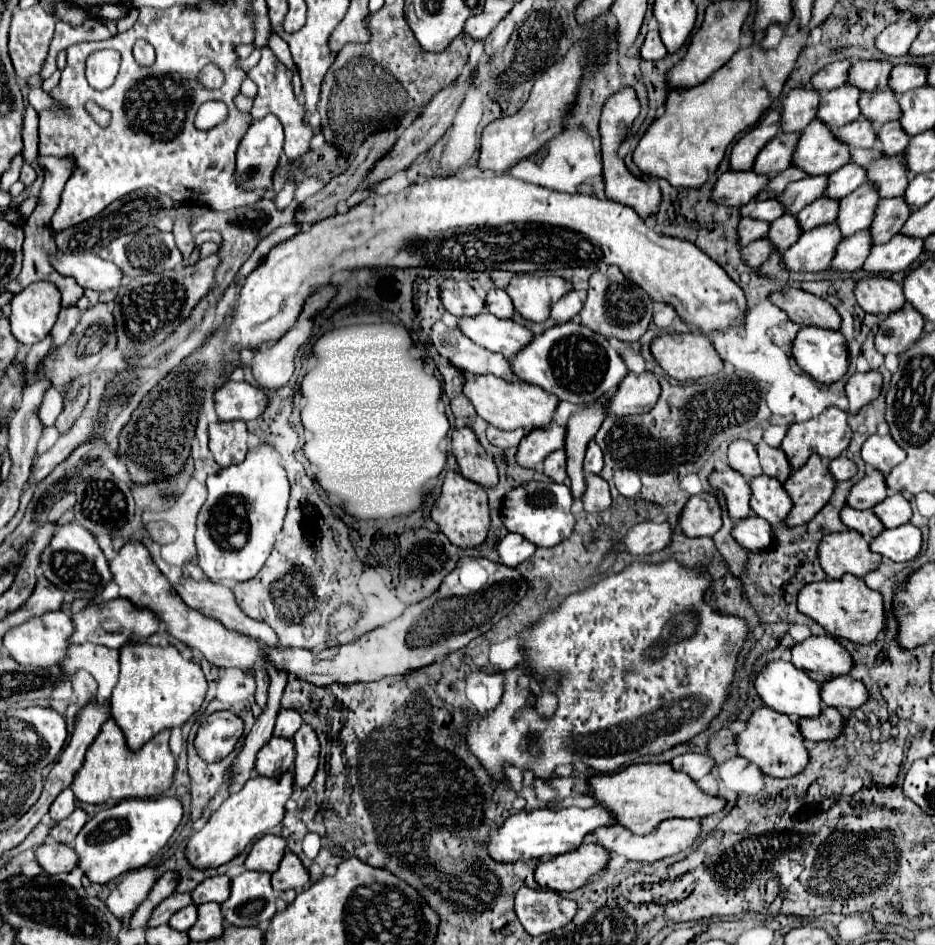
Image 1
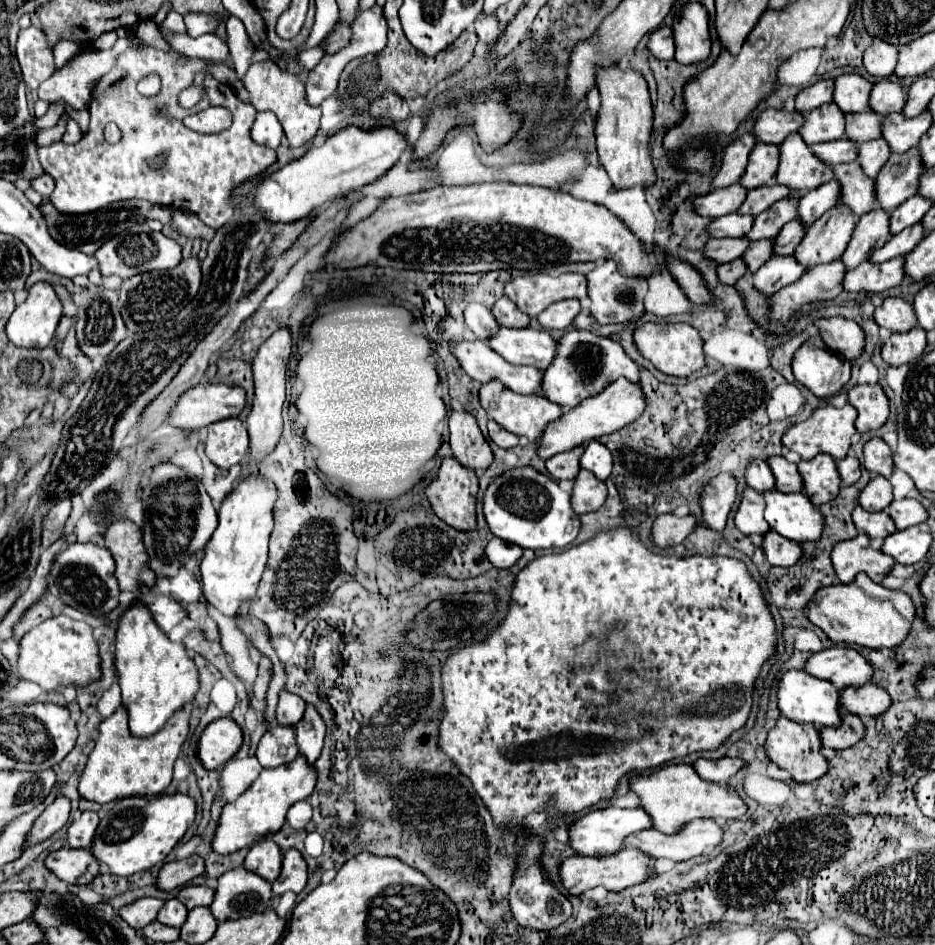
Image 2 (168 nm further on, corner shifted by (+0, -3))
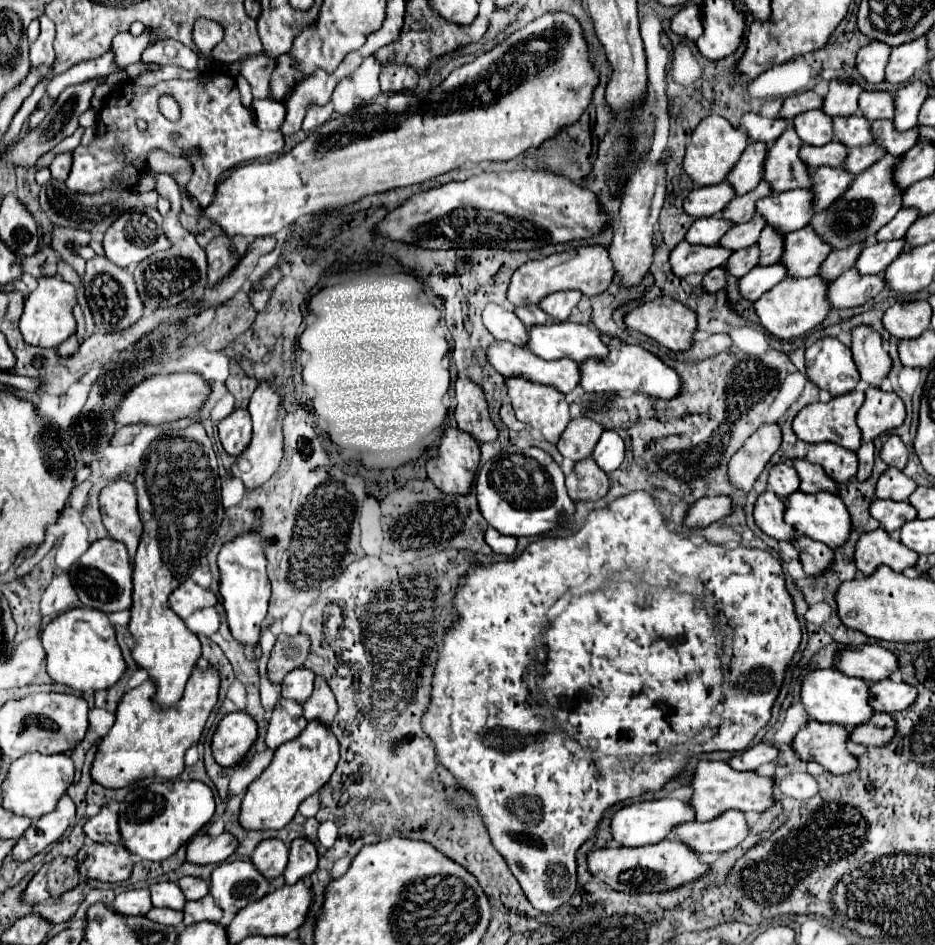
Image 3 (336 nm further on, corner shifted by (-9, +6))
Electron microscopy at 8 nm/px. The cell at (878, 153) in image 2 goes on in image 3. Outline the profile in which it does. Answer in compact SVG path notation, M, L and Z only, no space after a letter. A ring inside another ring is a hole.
M870 144L870 146L858 146L854 150L848 150L848 158L846 158L846 170L850 170L852 174L862 174L862 170L870 168L874 162L878 162L878 158L882 158L886 154L886 150L878 150L878 144Z

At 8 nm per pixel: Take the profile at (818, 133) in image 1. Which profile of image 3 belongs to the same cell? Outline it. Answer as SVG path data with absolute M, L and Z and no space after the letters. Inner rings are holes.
M788 128L780 136L780 140L776 140L774 146L770 146L764 164L764 180L770 182L774 192L812 186L810 168L798 158L800 146L802 140L792 128Z

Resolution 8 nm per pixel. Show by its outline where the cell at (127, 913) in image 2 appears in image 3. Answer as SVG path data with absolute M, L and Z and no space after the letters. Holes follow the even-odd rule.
M128 890L116 896L114 902L116 912L130 914L130 916L146 916L150 908L152 908L150 890Z

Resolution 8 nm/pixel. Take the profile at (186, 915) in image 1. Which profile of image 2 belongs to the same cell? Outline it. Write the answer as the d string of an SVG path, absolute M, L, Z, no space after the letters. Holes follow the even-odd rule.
M167 899L165 905L159 909L157 921L169 925L169 927L181 927L181 923L185 923L187 917L187 909L179 899Z

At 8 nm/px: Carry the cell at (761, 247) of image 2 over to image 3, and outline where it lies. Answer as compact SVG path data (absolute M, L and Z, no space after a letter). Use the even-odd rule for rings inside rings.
M758 244L748 246L746 250L736 250L728 262L726 262L726 270L730 276L742 278L744 274L748 274L754 266L758 266Z

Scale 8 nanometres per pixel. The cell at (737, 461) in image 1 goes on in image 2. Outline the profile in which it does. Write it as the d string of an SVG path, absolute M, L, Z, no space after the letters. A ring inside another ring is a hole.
M755 459L753 463L749 463L745 475L747 475L749 487L753 487L757 493L765 493L765 491L775 489L775 477L773 477L769 465L761 463L761 459Z

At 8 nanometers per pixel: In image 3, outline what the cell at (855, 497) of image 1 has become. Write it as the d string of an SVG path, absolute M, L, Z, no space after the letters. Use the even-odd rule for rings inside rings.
M888 468L876 484L876 498L882 500L908 500L908 496L916 490L916 482L902 474L898 468Z

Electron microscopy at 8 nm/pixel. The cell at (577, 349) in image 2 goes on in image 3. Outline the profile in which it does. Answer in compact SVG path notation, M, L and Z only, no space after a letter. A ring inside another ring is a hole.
M604 334L602 338L606 338L606 346L610 346L610 354L606 356L606 360L600 358L590 358L590 362L582 362L580 364L580 386L584 388L584 392L588 394L600 394L600 392L636 392L642 390L654 398L674 398L680 392L680 378L678 374L666 366L658 356L654 356L652 352L636 346L636 344L628 344L622 342L620 338L608 336Z

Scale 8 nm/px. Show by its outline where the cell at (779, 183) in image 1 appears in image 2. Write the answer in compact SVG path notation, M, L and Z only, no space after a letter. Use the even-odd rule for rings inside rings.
M777 185L757 187L757 189L747 193L747 199L743 201L743 205L739 207L737 213L753 215L755 217L755 215L763 213L767 207L771 207L773 203L777 203L777 201L789 197L789 195L791 195L791 191L787 187L777 187Z

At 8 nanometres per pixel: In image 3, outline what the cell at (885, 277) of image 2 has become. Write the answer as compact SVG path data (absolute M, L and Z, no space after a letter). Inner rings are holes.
M850 268L842 276L838 276L828 288L828 300L832 308L852 308L874 298L886 282L882 282L882 274L858 274L858 270Z

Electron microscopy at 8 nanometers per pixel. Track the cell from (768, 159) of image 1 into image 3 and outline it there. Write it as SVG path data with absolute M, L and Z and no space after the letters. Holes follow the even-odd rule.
M750 142L738 164L728 174L728 182L734 186L736 194L746 194L754 190L762 180L762 162L766 162L766 144Z

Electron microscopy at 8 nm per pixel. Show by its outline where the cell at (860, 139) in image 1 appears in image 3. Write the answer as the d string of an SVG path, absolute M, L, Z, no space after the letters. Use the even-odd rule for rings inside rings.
M828 142L826 146L802 146L800 150L800 158L812 166L812 168L820 168L820 166L836 166L840 168L846 160L846 146L842 146L842 142Z

